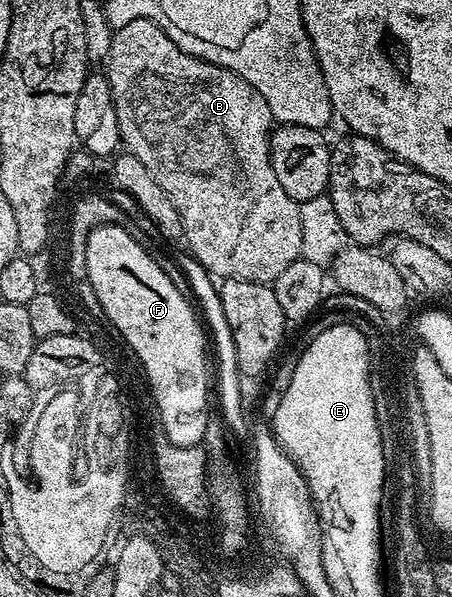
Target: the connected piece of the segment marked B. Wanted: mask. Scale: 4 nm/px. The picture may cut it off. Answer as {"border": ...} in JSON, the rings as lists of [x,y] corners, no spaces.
{"border":[[[147,19],[128,21],[128,25],[119,27],[113,32],[111,48],[108,49],[104,58],[105,65],[104,74],[112,89],[116,121],[122,138],[121,146],[129,154],[140,157],[140,161],[144,161],[144,165],[148,165],[148,173],[152,173],[152,177],[156,177],[160,189],[164,189],[164,193],[168,193],[172,205],[176,205],[176,213],[180,213],[180,221],[182,222],[184,243],[187,243],[186,247],[189,253],[219,280],[243,279],[253,283],[273,284],[274,279],[280,277],[280,273],[284,273],[284,269],[288,269],[288,265],[292,265],[292,261],[300,258],[302,242],[300,241],[300,205],[295,199],[288,197],[288,193],[284,193],[284,188],[280,185],[270,164],[272,116],[268,109],[268,101],[264,101],[264,97],[260,97],[260,93],[256,93],[256,89],[252,89],[252,85],[248,85],[248,81],[244,81],[244,77],[240,77],[215,63],[197,59],[195,55],[189,55],[188,52],[179,49],[170,40],[168,33],[164,29],[160,29],[158,23]]]}

